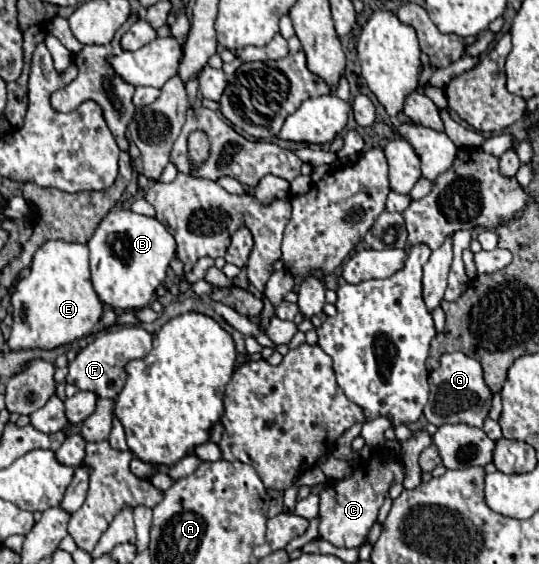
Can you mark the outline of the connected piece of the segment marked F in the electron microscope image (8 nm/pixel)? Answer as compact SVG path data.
M140 325L106 331L98 335L92 343L88 343L84 349L78 351L76 359L68 365L70 371L66 375L66 383L72 383L82 391L94 391L98 393L98 397L114 399L124 389L124 383L126 383L124 365L132 359L146 357L150 349L152 349L152 335L146 329L142 329Z

